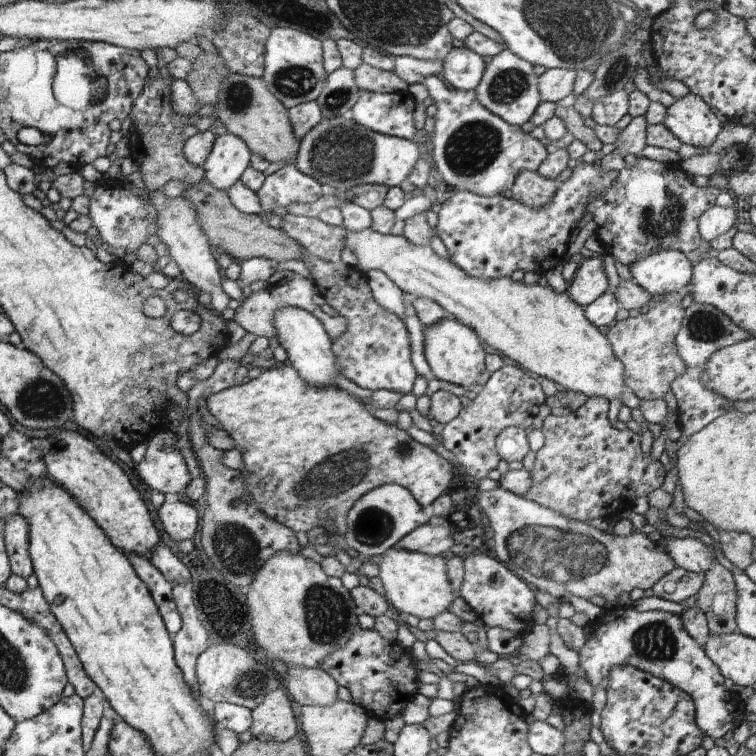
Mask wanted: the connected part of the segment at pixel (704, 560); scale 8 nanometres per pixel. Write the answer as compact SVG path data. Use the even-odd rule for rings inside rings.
M694 538L664 539L662 548L673 558L677 567L686 571L704 573L711 567L716 558L700 540Z

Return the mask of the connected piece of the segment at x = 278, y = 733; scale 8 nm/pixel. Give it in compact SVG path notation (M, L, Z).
M280 687L251 710L253 718L249 728L253 738L261 741L286 742L298 732L298 724L292 712L292 702Z

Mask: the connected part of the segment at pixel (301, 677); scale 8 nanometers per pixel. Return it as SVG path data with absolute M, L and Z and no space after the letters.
M288 667L288 692L301 705L329 705L337 701L337 682L323 668Z

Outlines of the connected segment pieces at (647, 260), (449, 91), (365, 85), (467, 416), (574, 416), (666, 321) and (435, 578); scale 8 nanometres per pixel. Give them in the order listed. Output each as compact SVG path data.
M662 249L642 255L629 266L633 280L645 291L655 294L684 293L692 278L690 259L679 250Z
M428 77L422 82L436 104L434 134L427 143L428 158L432 162L434 174L446 186L458 191L470 191L483 197L493 197L508 192L515 186L515 180L524 171L537 172L547 159L546 146L534 138L531 133L522 131L522 127L508 124L503 118L490 112L478 99L474 91L460 90L447 86L438 77Z
M362 63L355 68L356 84L366 91L377 93L395 93L408 90L409 84L394 71L385 71Z
M504 363L502 368L489 375L489 379L477 390L474 404L463 408L454 420L445 424L441 443L456 456L456 461L462 464L468 474L483 479L490 470L497 468L500 458L495 440L501 430L513 426L525 429L532 427L538 408L546 399L540 383L541 380L528 376L524 369Z
M591 396L577 411L561 417L551 413L543 420L545 443L528 470L530 488L524 499L567 519L589 523L594 518L617 519L621 512L632 509L637 498L662 486L664 465L651 452L640 449L638 433L611 426L608 408L606 397Z
M667 301L651 304L645 314L616 321L605 335L614 356L624 365L625 384L632 388L638 398L663 398L672 383L686 370L675 345L684 311L681 304L670 304Z
M392 547L384 553L384 558L378 565L381 578L385 588L385 598L400 613L413 614L418 618L430 618L434 620L438 615L448 611L450 604L460 594L451 583L446 574L446 560L442 555L429 555L426 553L415 553L404 549Z

